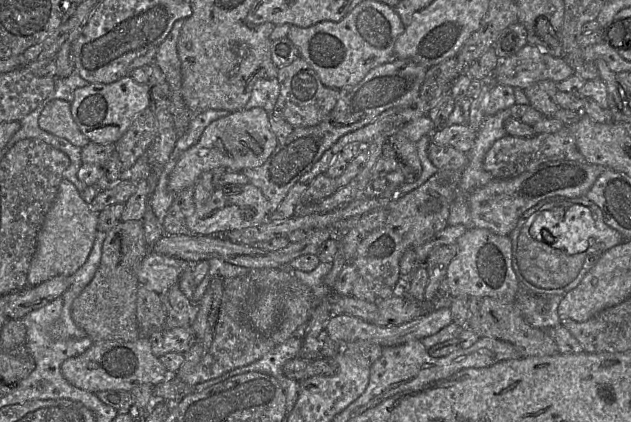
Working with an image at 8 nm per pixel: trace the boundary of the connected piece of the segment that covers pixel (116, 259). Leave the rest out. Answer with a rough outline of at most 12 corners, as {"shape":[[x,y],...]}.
{"shape":[[142,221],[107,232],[99,267],[71,306],[93,343],[132,342]]}

